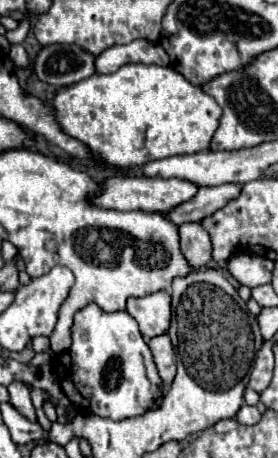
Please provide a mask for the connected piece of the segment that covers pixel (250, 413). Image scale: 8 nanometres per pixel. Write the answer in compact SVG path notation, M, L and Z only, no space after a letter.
M242 404L240 412L236 414L236 420L244 426L254 426L254 424L260 422L260 418L262 418L262 414L258 412L258 408L250 406L250 404Z

